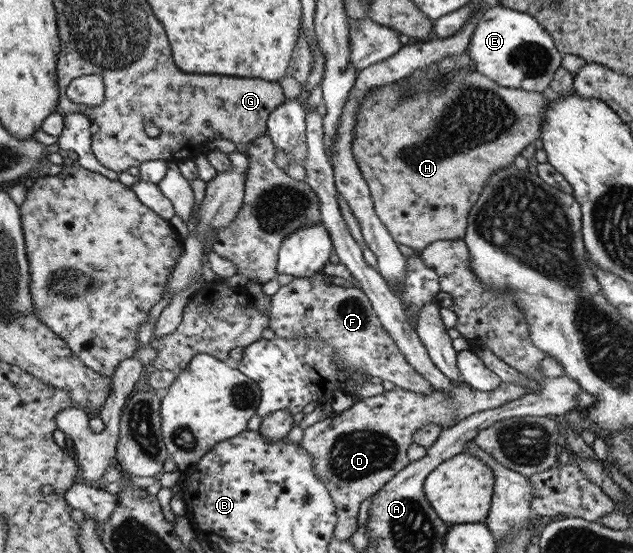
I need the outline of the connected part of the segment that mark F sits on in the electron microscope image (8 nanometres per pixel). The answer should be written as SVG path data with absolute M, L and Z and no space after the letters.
M322 271L309 278L293 278L271 296L268 328L279 338L306 336L325 342L333 349L333 357L349 372L389 381L394 387L419 394L429 394L429 382L417 375L403 354L397 350L389 334L382 328L370 306L370 300L359 288L337 286L326 282Z

